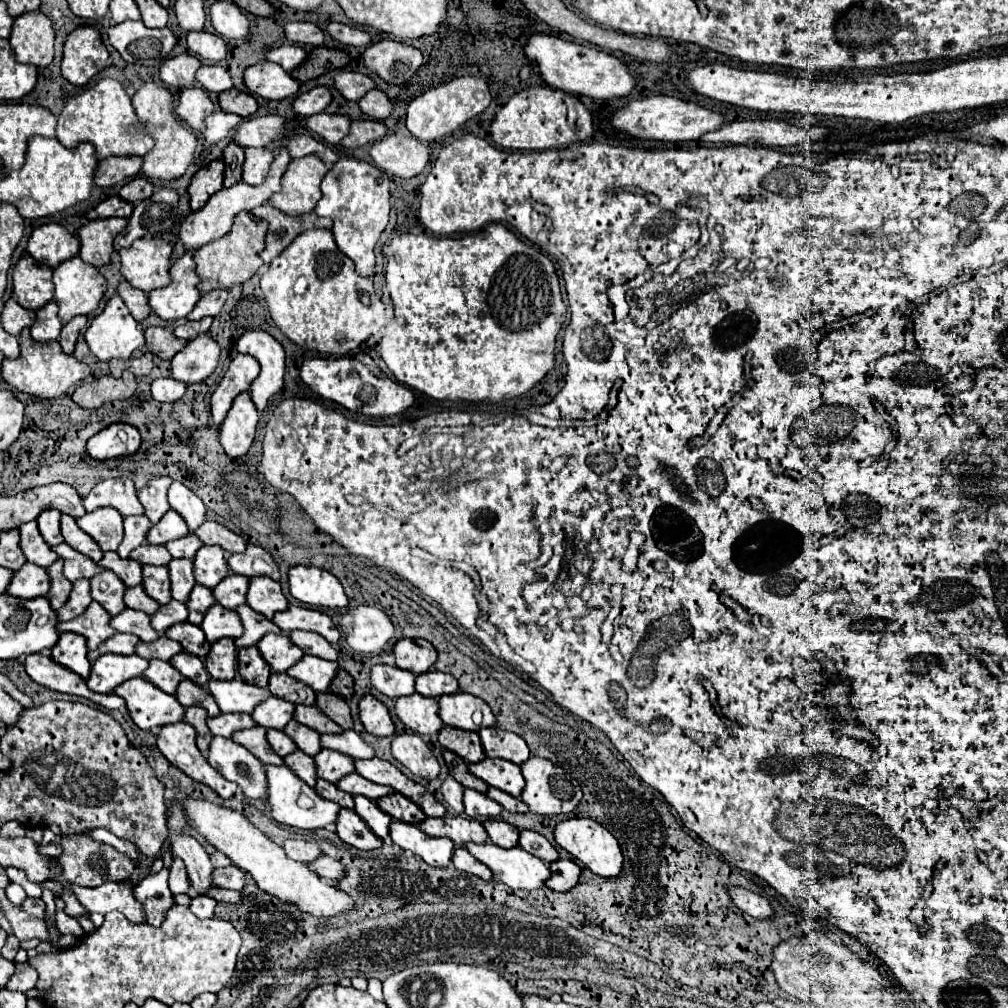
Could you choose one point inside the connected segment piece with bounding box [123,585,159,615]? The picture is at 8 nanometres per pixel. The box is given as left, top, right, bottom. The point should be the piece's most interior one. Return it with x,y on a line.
135,598

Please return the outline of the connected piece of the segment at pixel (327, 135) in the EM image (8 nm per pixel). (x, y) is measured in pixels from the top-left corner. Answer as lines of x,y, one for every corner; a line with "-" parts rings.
317,113
317,115
307,117
307,127
331,145
337,145
349,133
349,125
351,125
351,119
343,115

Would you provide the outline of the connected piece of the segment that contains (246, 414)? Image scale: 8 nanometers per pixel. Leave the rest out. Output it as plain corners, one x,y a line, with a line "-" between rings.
243,391
241,395
235,397
219,433
221,447
229,457
241,457
249,451
255,437
257,421
259,421
259,413
249,393

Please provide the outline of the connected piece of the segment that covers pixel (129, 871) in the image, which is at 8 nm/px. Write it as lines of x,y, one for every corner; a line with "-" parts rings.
75,833
75,835
63,835
59,845
63,847
63,853
59,857
55,857
55,861
61,867
61,873
51,877
53,881
57,881
63,887
63,895
61,899
65,901
65,913
69,917
89,917
87,909
83,909
71,887
73,885
81,885
81,887
99,887
107,881
125,881
133,875
133,871
137,869
133,859
127,859
127,855
121,855
119,851
115,851
111,845
105,843
95,843
95,839
91,839
91,835
83,835
83,833

